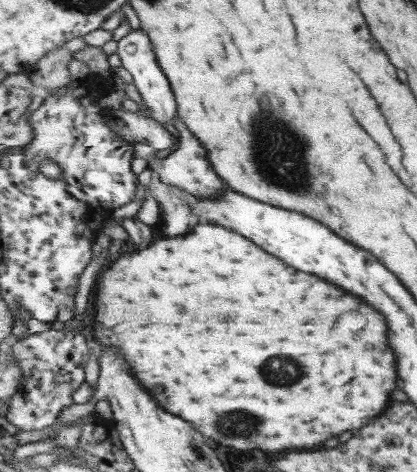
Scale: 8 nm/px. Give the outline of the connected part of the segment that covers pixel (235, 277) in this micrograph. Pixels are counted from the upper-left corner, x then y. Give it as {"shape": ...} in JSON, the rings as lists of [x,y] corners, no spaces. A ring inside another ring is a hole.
{"shape":[[[197,225],[193,229],[193,233],[185,235],[185,237],[175,237],[175,239],[161,239],[161,241],[155,241],[147,251],[135,251],[135,253],[127,253],[123,255],[109,271],[105,271],[103,275],[99,275],[99,295],[97,295],[97,315],[95,315],[95,337],[99,343],[107,343],[107,345],[115,345],[115,347],[121,347],[121,351],[125,351],[125,355],[129,355],[129,363],[133,363],[133,371],[137,371],[137,375],[141,375],[141,381],[145,383],[145,387],[149,387],[149,391],[153,391],[153,395],[157,395],[157,401],[161,403],[161,407],[165,407],[167,411],[173,411],[175,415],[181,415],[183,419],[189,419],[191,423],[197,423],[197,427],[201,427],[201,433],[203,435],[209,435],[211,439],[223,443],[223,445],[233,445],[235,449],[263,449],[263,451],[271,451],[271,453],[279,453],[279,451],[291,451],[291,449],[309,449],[309,451],[315,451],[319,447],[325,445],[327,437],[331,439],[333,435],[337,437],[339,433],[345,433],[345,431],[353,431],[353,429],[363,429],[367,425],[371,425],[391,403],[391,393],[397,389],[397,381],[399,381],[399,369],[397,369],[397,355],[389,343],[389,325],[387,325],[387,319],[383,313],[379,313],[375,307],[367,305],[363,299],[359,299],[357,295],[353,293],[347,293],[343,291],[341,287],[337,285],[331,285],[327,283],[325,279],[321,277],[315,277],[315,275],[309,275],[305,271],[297,271],[295,267],[287,265],[285,261],[281,261],[279,257],[275,255],[269,255],[265,249],[261,249],[259,245],[255,245],[251,239],[239,235],[239,233],[233,233],[230,229],[225,227],[217,227],[217,225]]]}

